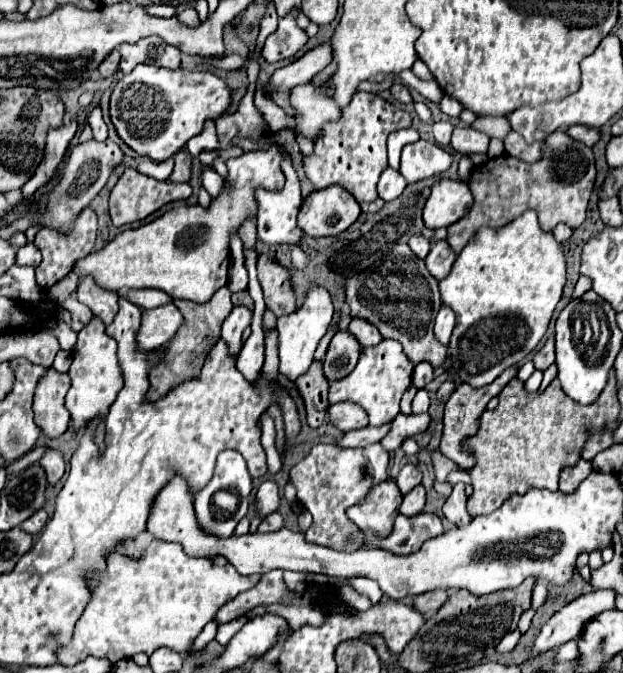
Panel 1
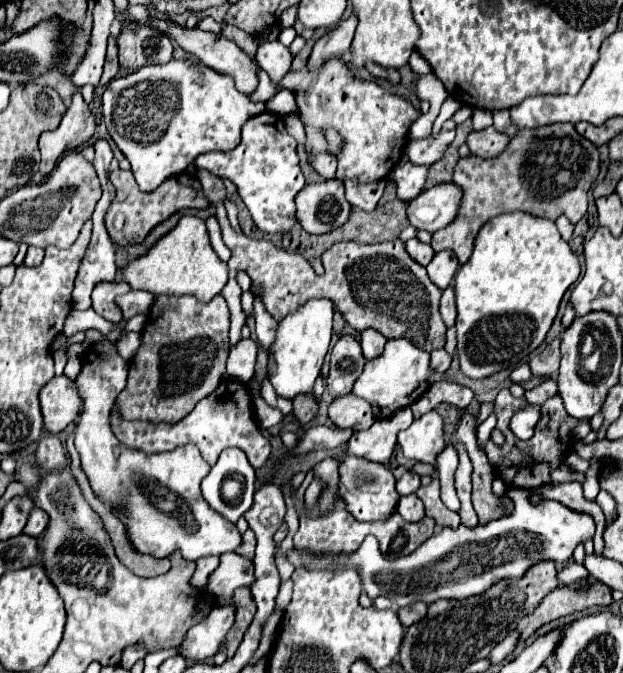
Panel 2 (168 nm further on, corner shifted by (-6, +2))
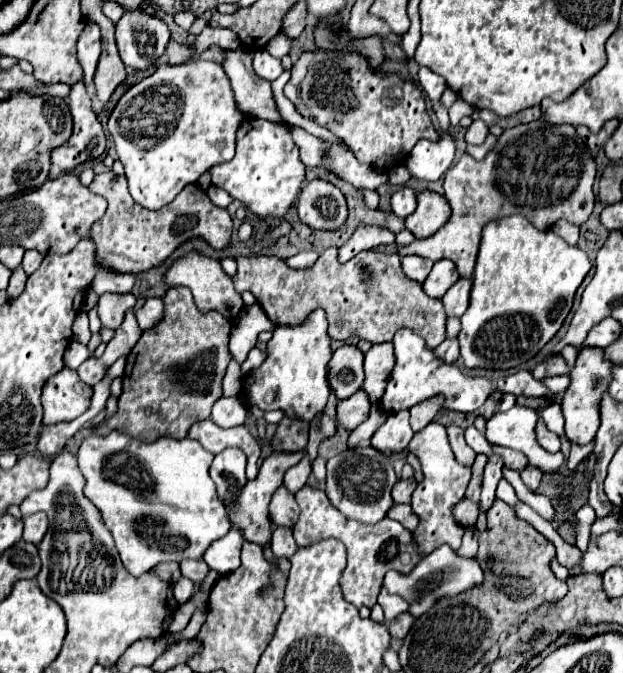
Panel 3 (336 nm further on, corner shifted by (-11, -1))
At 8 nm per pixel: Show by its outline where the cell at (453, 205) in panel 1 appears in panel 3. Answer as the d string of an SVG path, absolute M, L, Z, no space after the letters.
M422 191L416 195L416 211L408 215L406 229L416 239L426 239L448 221L448 215L450 207L442 195L434 191Z

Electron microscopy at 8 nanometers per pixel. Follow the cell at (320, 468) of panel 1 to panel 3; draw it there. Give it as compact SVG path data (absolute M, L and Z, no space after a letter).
M398 411L398 413L392 413L386 419L386 423L374 433L372 447L378 451L400 453L408 447L412 435L414 433L408 423L408 411Z

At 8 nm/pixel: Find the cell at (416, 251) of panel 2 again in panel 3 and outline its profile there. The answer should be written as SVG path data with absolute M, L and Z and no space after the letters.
M418 255L402 257L402 271L404 271L404 275L410 281L416 281L416 283L424 283L424 279L428 277L432 265L434 263L430 259L420 259Z

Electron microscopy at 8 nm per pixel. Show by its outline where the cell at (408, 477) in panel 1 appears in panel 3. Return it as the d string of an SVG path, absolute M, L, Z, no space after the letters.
M406 479L406 481L398 481L392 489L392 499L394 503L410 503L412 493L416 489L416 481L414 479Z

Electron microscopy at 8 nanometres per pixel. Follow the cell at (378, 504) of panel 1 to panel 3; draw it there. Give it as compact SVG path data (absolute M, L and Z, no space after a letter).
M354 447L328 459L326 463L326 497L342 511L344 517L360 523L378 523L394 505L390 491L398 481L388 457L374 447Z

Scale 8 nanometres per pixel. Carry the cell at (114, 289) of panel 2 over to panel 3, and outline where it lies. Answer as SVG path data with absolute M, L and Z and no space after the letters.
M104 293L98 301L98 317L102 321L102 327L118 329L124 321L126 311L130 311L134 305L136 305L136 297L132 293L128 295Z

